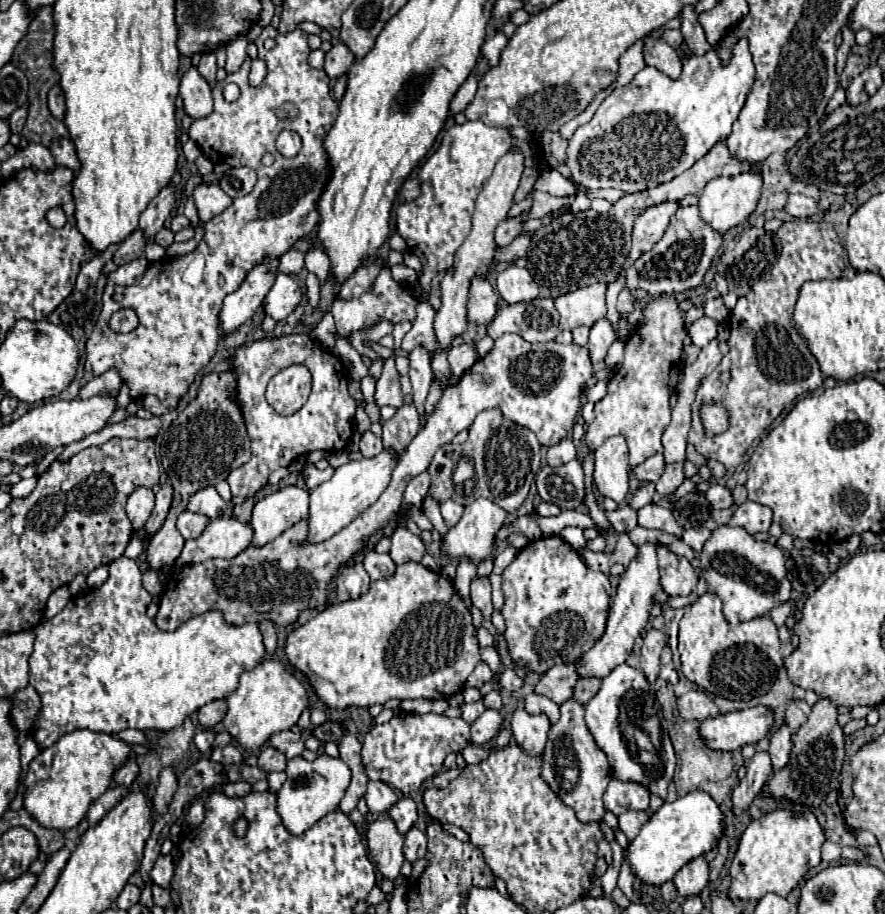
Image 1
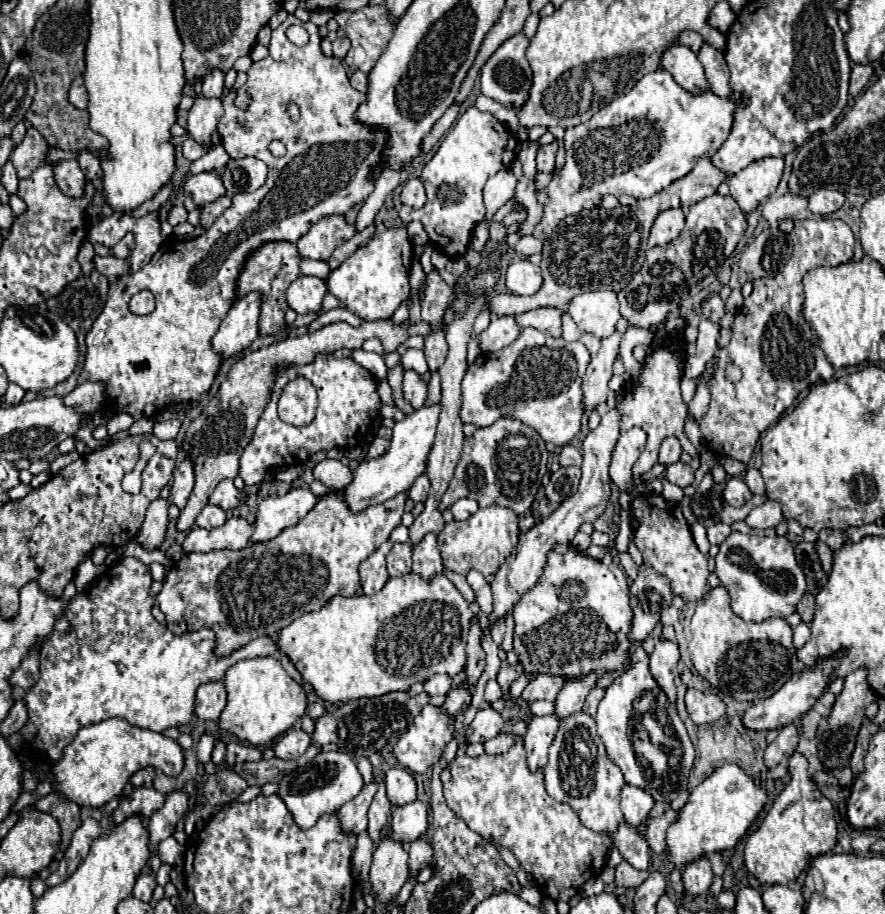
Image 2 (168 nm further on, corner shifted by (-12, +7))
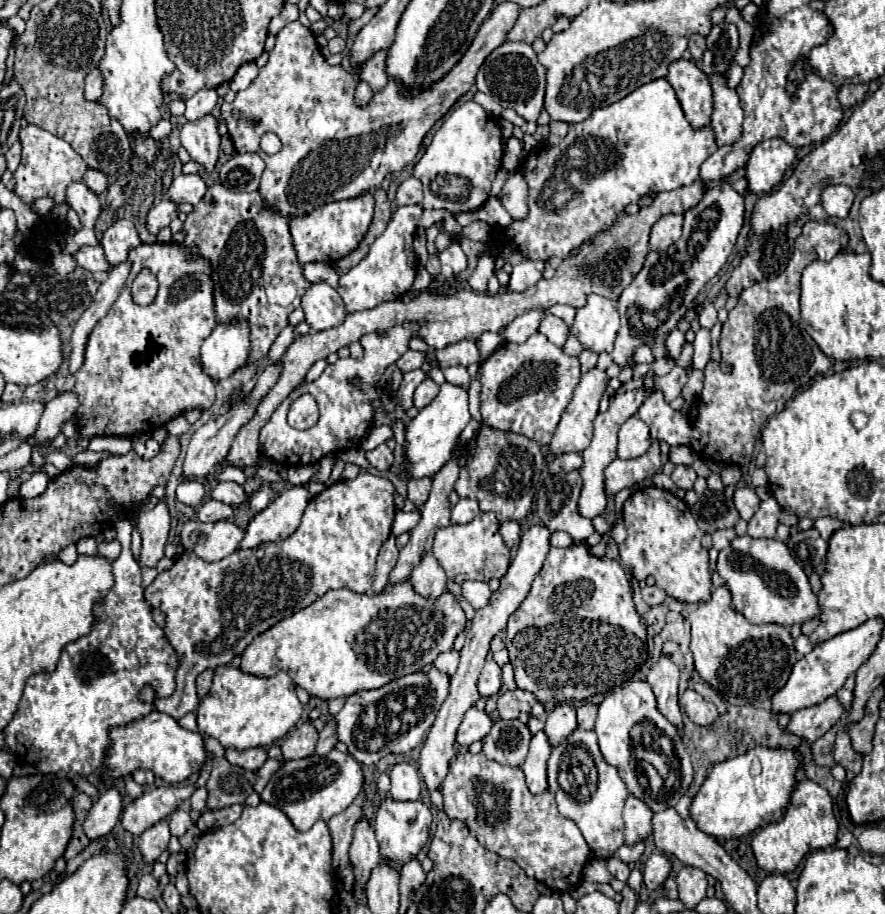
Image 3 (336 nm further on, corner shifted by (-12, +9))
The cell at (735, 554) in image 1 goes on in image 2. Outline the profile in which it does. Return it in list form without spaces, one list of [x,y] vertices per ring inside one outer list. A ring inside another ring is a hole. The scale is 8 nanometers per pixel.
[[[732,532],[716,556],[716,576],[728,590],[732,610],[746,622],[764,622],[768,618],[788,618],[796,612],[806,592],[804,572],[794,558],[794,548],[786,536],[758,536]]]

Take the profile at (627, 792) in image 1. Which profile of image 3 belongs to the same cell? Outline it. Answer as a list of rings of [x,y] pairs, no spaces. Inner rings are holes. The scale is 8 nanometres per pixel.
[[[628,796],[624,806],[624,838],[626,844],[644,840],[652,832],[652,810],[636,796]]]

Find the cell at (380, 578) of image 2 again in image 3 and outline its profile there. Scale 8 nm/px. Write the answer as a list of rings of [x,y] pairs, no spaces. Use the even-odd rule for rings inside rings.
[[[390,536],[376,558],[376,570],[374,570],[374,592],[382,592],[388,584],[388,576],[392,572],[392,566],[396,566],[396,558],[398,558],[398,548],[394,544],[394,536]]]

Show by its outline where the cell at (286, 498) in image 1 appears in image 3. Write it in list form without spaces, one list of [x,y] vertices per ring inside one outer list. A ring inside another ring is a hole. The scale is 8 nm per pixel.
[[[292,486],[272,500],[262,512],[258,512],[246,528],[242,548],[256,548],[260,542],[276,542],[288,538],[302,520],[302,514],[310,502],[306,486]]]

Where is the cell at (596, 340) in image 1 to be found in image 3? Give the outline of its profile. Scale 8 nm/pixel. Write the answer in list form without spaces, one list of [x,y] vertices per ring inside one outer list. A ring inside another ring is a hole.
[[[598,366],[582,374],[580,384],[576,386],[574,396],[572,396],[568,408],[564,410],[562,420],[560,420],[556,432],[554,432],[548,456],[558,456],[558,454],[564,454],[564,452],[582,452],[584,448],[588,448],[588,444],[592,440],[592,422],[598,414],[598,404],[600,404],[604,392],[606,392],[606,386],[608,386],[608,376]]]

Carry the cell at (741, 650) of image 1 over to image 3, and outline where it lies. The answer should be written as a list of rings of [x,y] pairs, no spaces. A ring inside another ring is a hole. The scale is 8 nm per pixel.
[[[726,586],[714,588],[712,598],[690,614],[690,622],[690,650],[694,654],[696,672],[718,692],[722,700],[730,704],[762,706],[786,684],[792,666],[798,662],[794,638],[788,628],[780,624],[750,624],[740,612],[734,610],[730,590]]]

